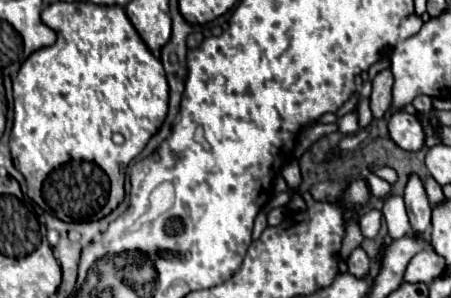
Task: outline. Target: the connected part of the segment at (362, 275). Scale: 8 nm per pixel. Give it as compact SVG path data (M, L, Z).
M362 247L354 249L352 255L348 257L348 273L352 273L358 279L366 279L370 271L370 259Z

